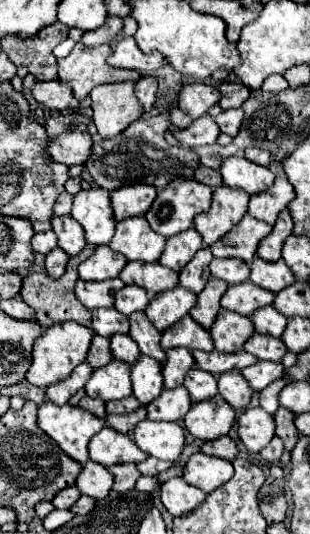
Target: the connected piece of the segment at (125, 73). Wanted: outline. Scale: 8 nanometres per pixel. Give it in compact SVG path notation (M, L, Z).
M79 42L67 58L57 60L59 82L73 88L73 96L77 100L83 100L99 84L123 80L135 82L141 76L137 70L123 70L109 66L107 64L109 54L111 54L109 44L87 48Z

